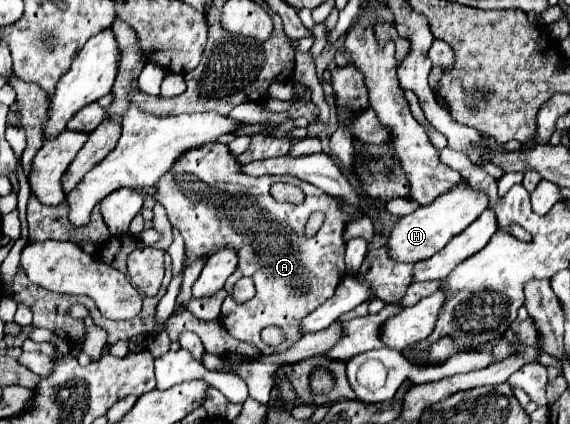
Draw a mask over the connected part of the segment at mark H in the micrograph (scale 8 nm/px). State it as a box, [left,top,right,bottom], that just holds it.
[387,179,489,263]

